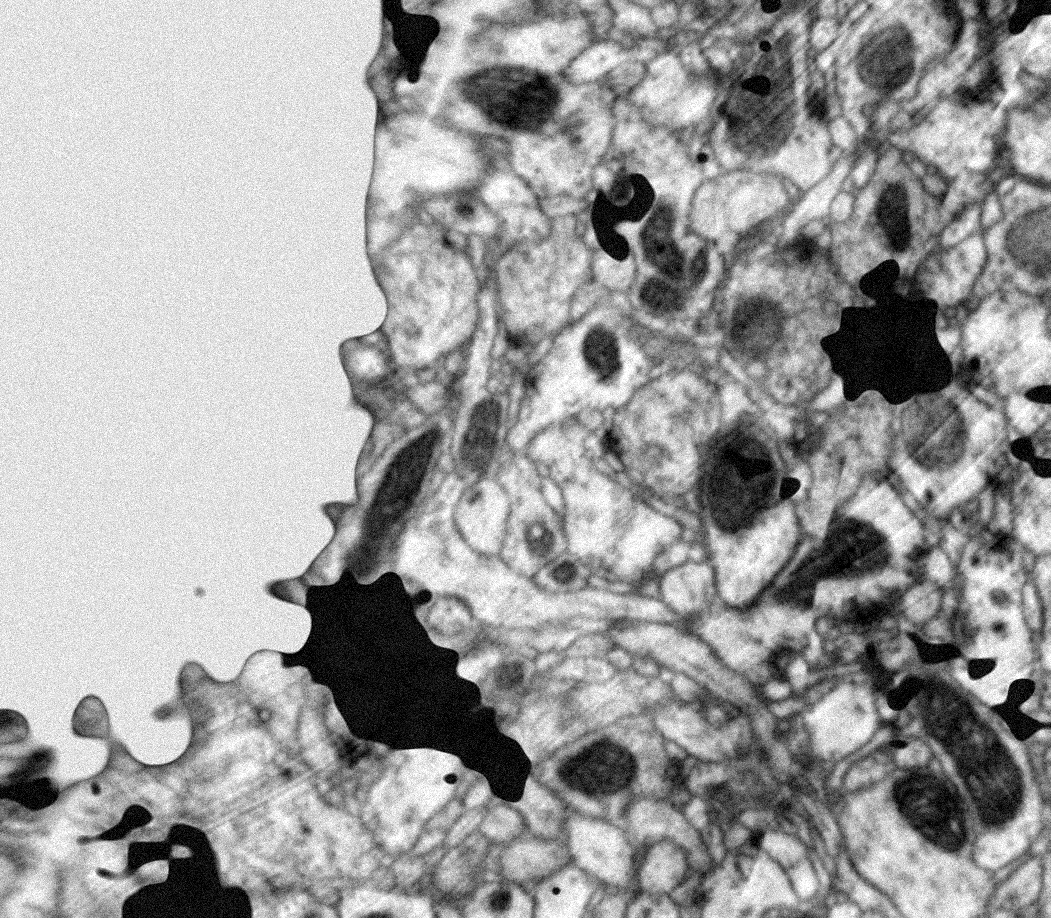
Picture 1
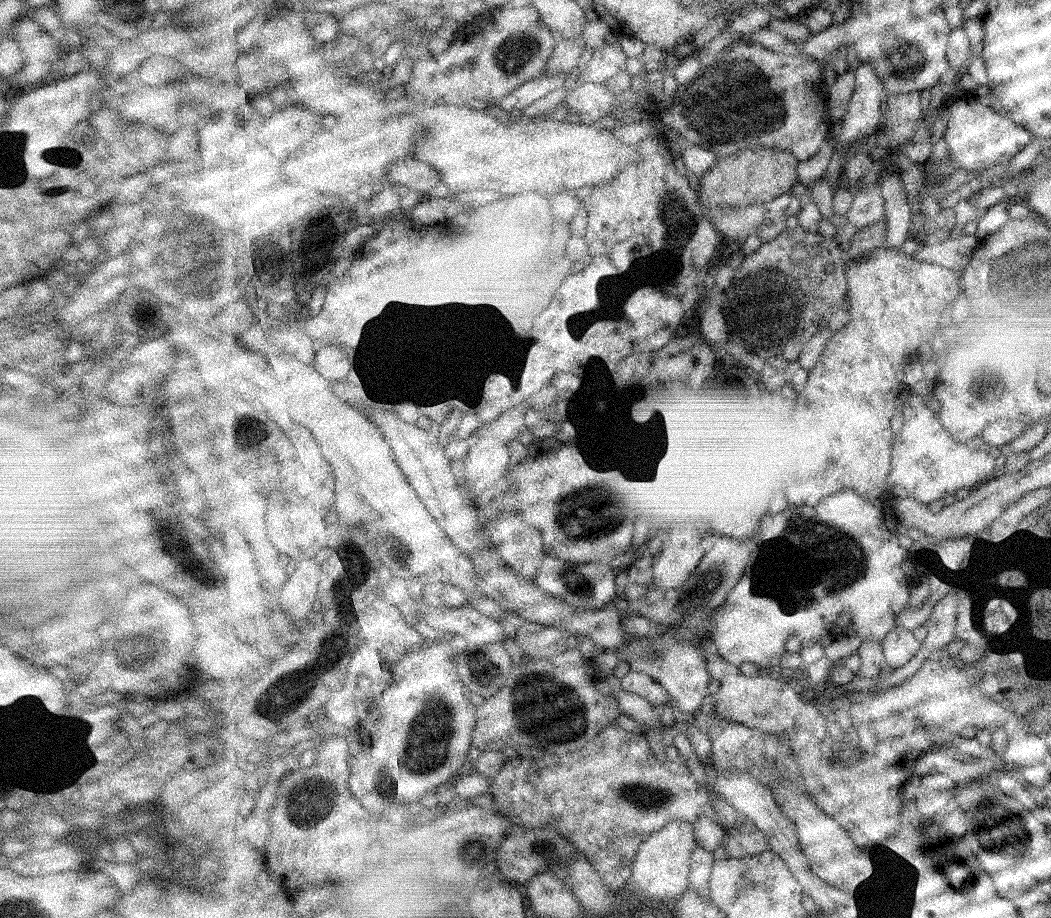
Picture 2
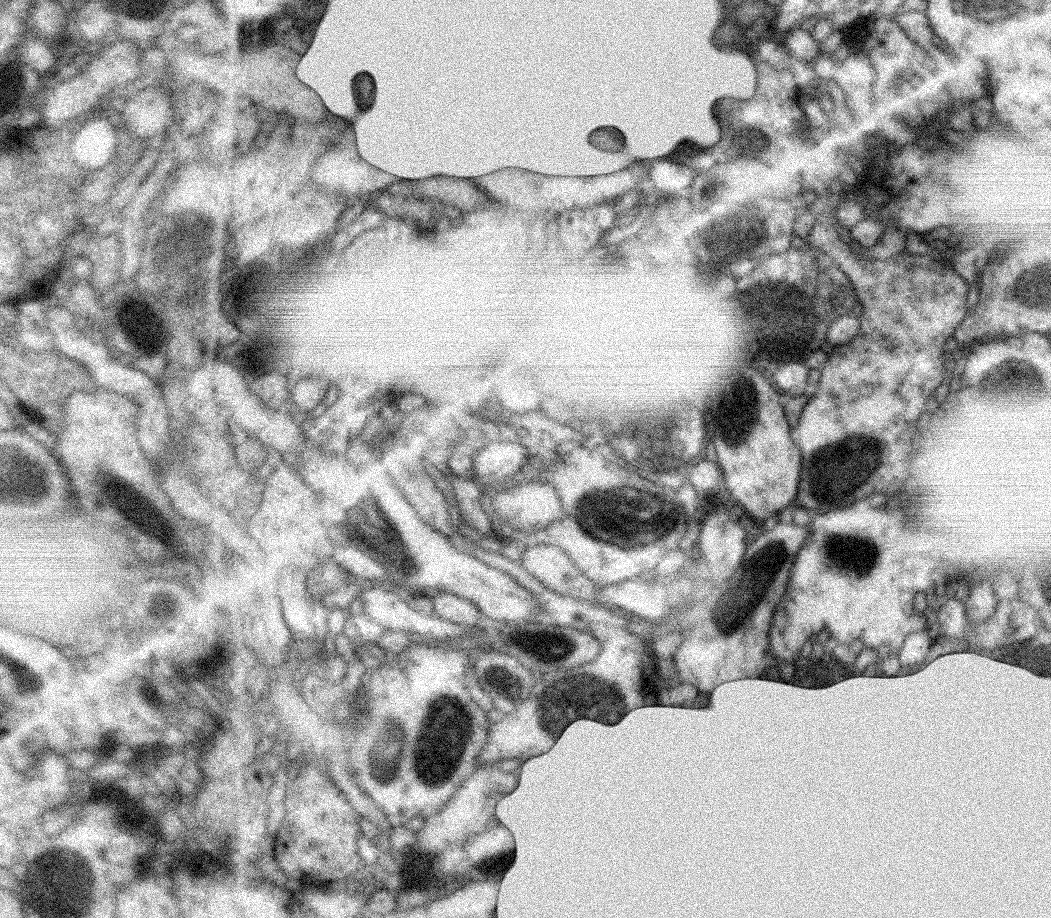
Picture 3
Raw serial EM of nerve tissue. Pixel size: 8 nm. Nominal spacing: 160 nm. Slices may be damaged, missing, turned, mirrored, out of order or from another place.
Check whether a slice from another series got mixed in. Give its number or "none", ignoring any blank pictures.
none

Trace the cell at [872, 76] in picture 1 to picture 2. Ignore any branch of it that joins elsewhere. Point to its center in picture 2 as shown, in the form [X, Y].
[899, 25]

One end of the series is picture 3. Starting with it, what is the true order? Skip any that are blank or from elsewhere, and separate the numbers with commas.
3, 2, 1

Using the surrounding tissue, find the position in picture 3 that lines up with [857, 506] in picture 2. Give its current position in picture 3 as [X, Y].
[882, 498]

